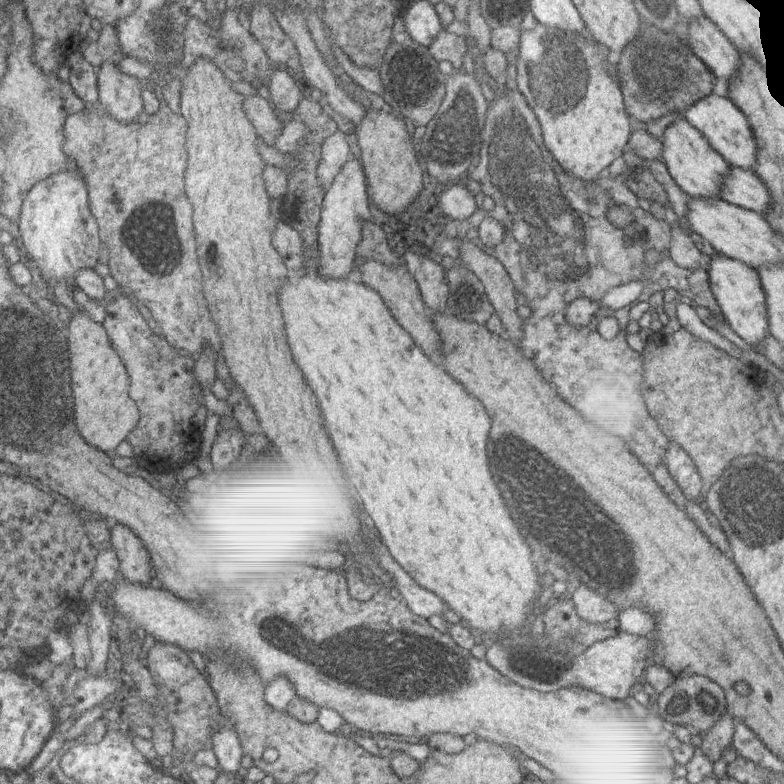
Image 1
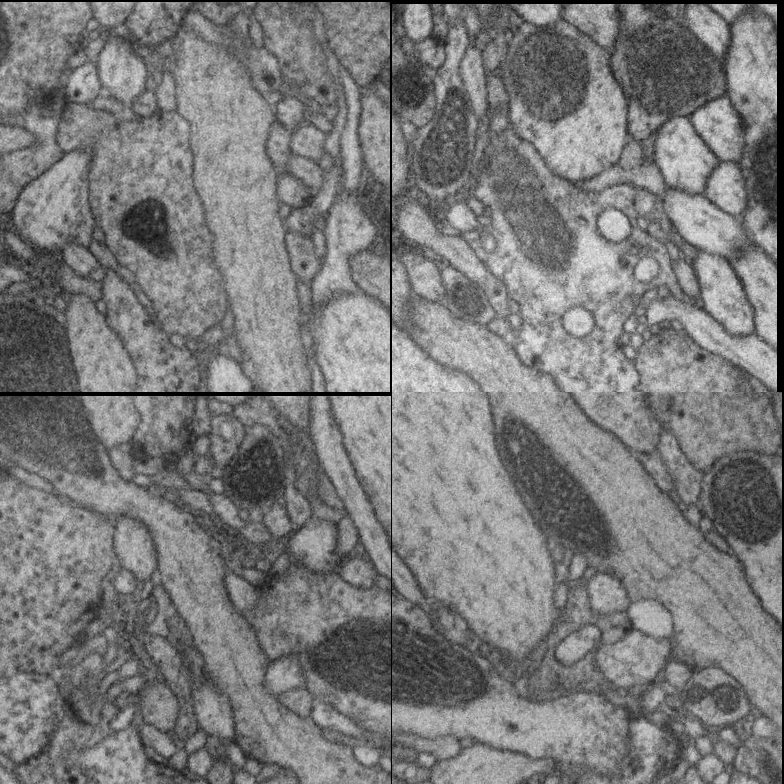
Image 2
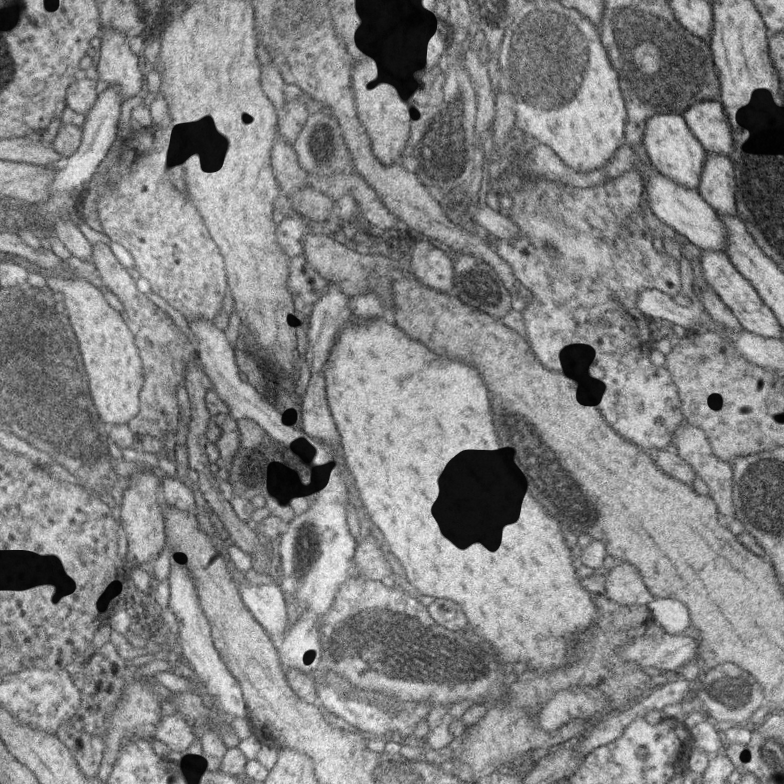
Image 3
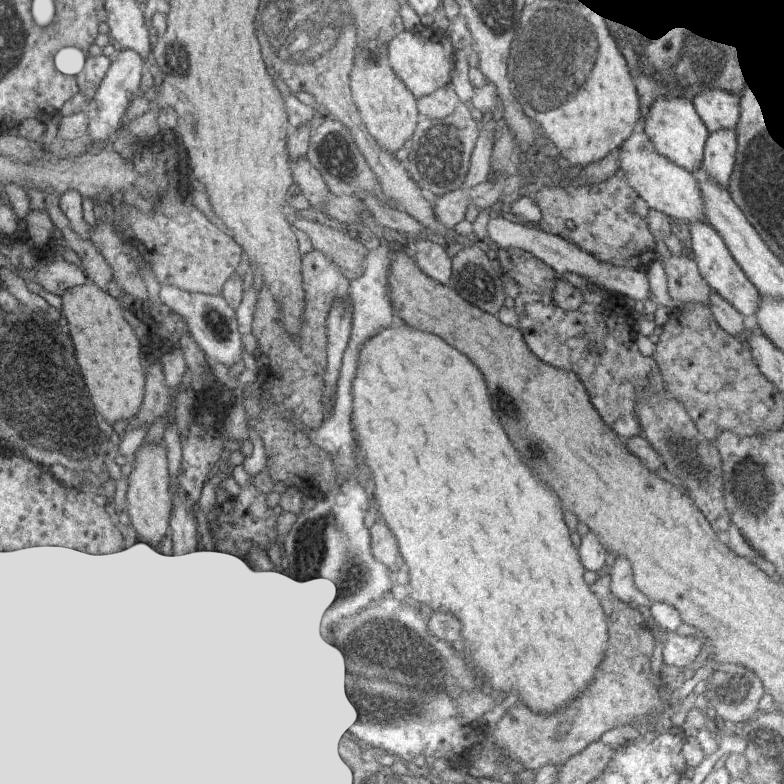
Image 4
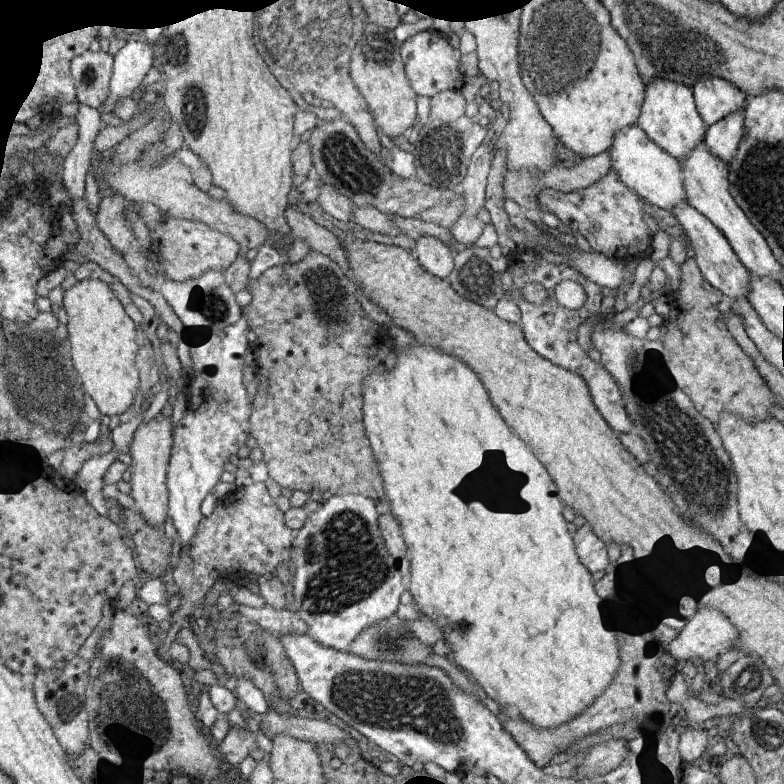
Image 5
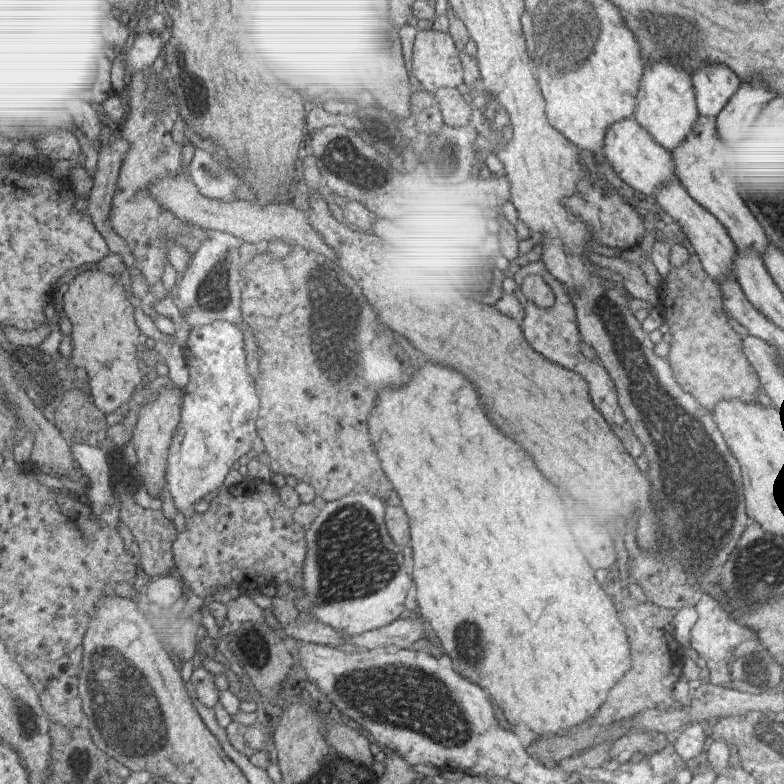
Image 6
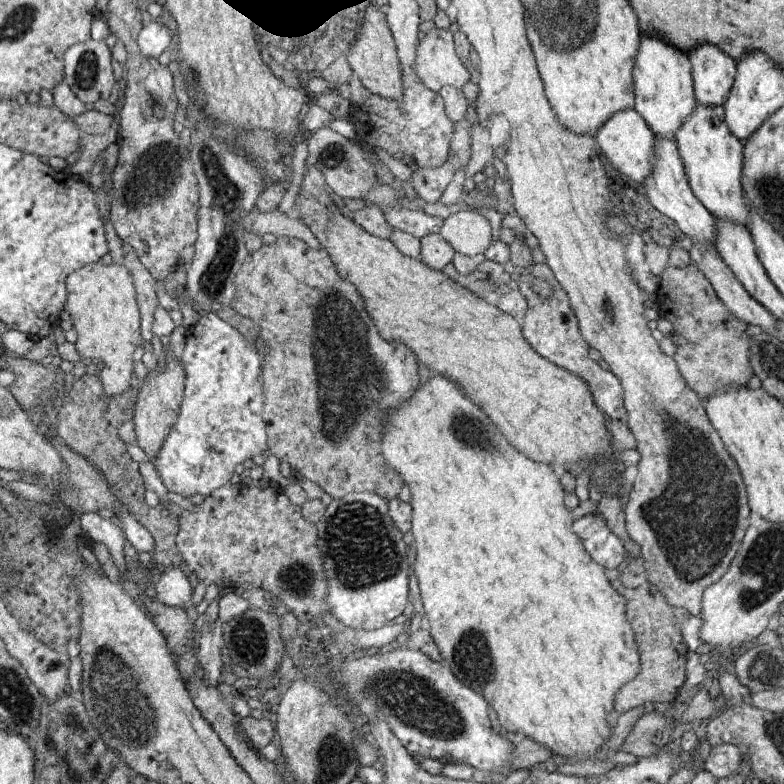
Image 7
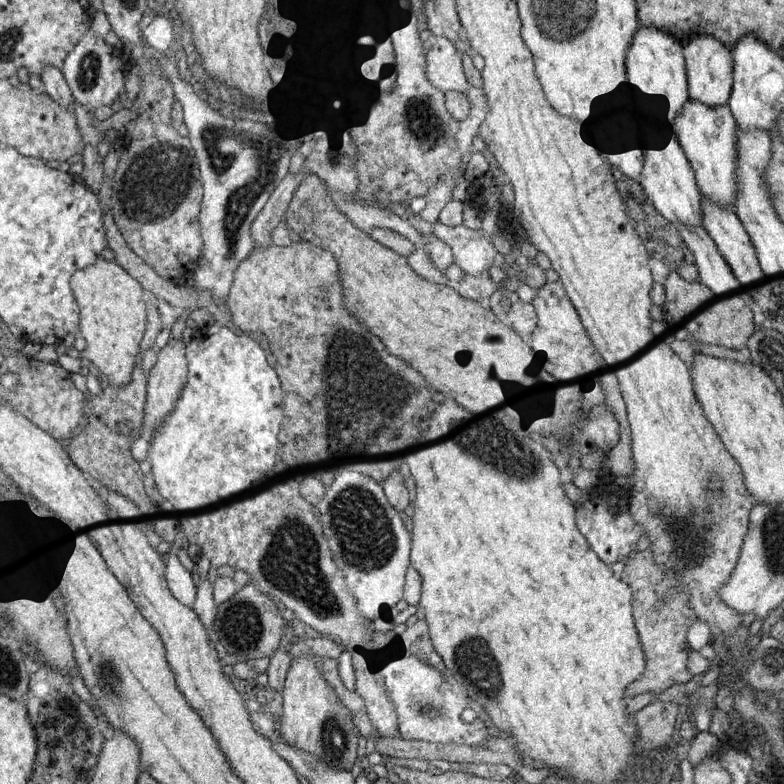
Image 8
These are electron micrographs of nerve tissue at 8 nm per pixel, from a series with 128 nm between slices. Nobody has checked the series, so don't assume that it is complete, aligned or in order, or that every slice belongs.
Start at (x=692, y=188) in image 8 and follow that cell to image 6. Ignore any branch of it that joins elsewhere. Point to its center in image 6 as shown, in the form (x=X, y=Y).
(x=717, y=252)

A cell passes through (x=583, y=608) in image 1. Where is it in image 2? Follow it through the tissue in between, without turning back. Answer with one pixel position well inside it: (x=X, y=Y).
(x=608, y=594)

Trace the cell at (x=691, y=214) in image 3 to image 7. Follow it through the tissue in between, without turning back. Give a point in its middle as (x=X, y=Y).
(x=629, y=144)

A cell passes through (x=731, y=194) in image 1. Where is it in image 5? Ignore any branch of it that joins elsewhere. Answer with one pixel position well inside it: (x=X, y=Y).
(x=723, y=138)

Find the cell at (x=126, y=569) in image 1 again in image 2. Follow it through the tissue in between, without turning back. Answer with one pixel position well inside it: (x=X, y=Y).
(x=135, y=546)

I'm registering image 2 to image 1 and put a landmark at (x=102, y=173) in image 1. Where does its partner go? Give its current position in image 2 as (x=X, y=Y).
(x=99, y=170)

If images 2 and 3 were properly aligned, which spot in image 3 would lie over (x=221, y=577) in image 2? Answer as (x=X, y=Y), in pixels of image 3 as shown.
(x=223, y=571)

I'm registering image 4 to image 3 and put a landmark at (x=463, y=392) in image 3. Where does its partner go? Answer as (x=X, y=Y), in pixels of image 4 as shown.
(x=465, y=386)

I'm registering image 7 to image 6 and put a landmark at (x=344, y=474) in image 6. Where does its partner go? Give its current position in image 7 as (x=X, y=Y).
(x=344, y=474)

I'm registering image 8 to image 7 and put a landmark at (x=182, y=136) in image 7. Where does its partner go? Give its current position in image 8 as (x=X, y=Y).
(x=183, y=139)

